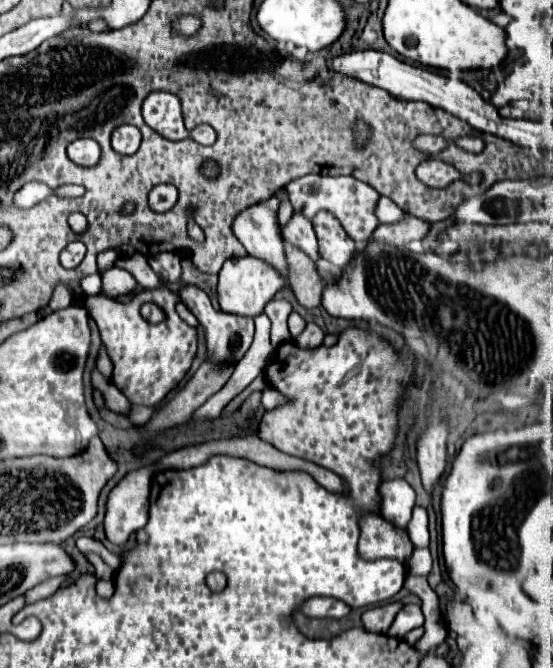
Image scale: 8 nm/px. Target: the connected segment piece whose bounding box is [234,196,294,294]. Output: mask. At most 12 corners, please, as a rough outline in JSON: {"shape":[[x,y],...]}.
{"shape":[[278,196],[236,216],[234,234],[292,294]]}

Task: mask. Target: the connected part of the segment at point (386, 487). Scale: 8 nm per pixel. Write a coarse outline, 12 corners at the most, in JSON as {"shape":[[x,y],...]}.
{"shape":[[404,478],[378,486],[380,514],[406,528],[416,494]]}

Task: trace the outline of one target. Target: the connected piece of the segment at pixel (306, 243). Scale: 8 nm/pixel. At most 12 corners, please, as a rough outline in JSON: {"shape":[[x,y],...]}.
{"shape":[[300,214],[282,228],[282,236],[310,260],[320,260],[312,224]]}

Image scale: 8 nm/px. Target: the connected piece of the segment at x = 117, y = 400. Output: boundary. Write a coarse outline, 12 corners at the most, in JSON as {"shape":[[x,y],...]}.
{"shape":[[98,370],[92,372],[94,390],[114,414],[130,414],[128,398]]}

